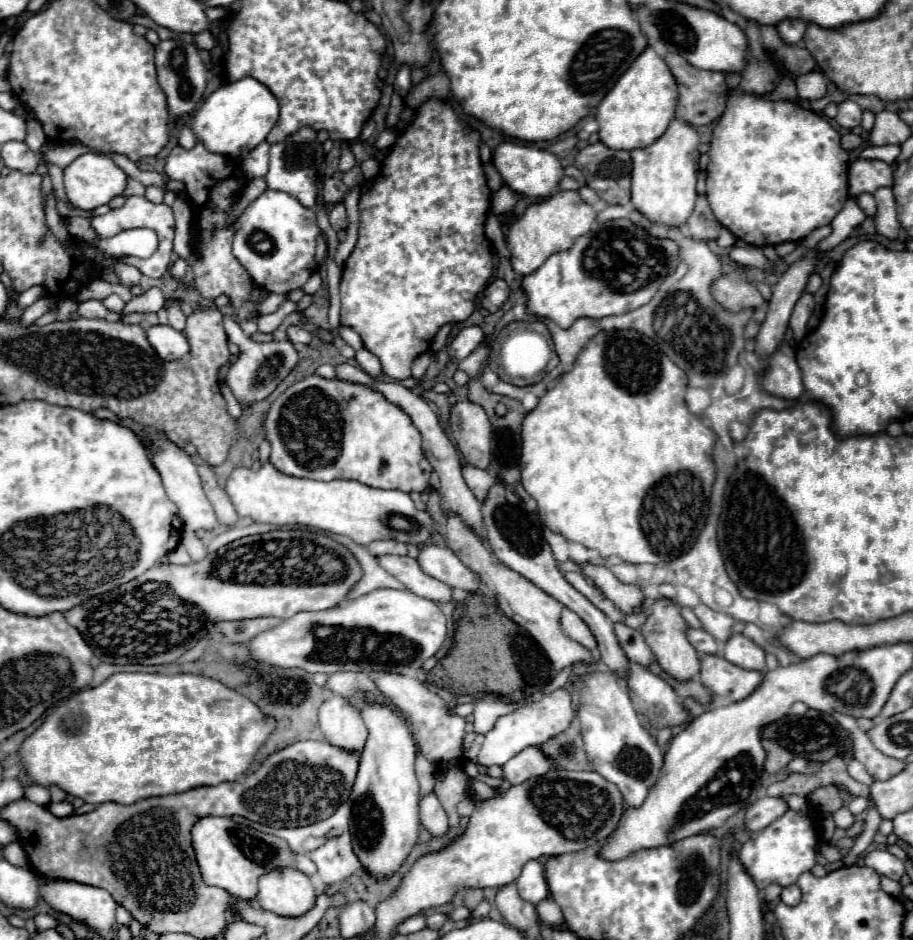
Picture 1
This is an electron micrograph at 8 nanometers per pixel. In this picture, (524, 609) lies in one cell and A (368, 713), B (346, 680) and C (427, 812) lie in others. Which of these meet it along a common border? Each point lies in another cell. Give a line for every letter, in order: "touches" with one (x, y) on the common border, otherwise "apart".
A: apart
B: apart
C: apart

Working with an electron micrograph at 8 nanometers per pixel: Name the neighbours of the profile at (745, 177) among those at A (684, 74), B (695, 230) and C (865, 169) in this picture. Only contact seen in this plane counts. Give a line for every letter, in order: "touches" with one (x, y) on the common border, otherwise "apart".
A: touches (725, 107)
B: touches (711, 210)
C: touches (847, 179)

